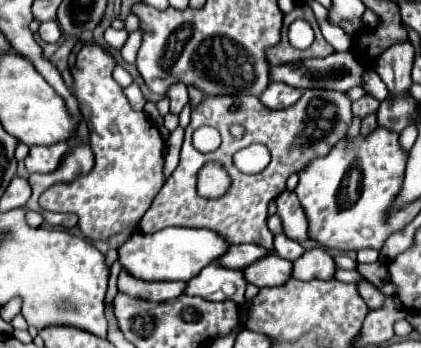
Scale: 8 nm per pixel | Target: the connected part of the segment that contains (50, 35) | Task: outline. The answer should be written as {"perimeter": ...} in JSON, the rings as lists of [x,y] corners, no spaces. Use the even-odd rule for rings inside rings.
{"perimeter":[[[55,21],[41,23],[41,27],[39,27],[39,37],[41,37],[45,43],[57,43],[57,41],[61,39],[59,25],[57,25]]]}

